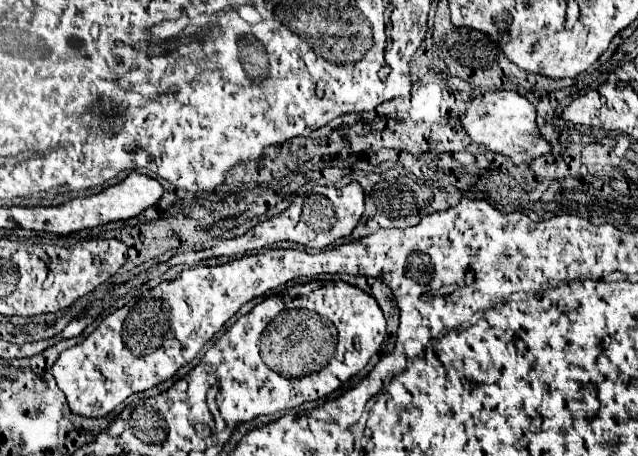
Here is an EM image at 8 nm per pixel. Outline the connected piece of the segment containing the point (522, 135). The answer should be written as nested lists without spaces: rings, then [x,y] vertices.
[[[498,89],[498,91],[486,91],[482,95],[476,95],[466,105],[466,111],[462,113],[460,121],[472,141],[484,145],[492,153],[510,157],[516,165],[528,163],[540,155],[550,153],[550,145],[542,139],[536,127],[536,107],[518,91]]]

